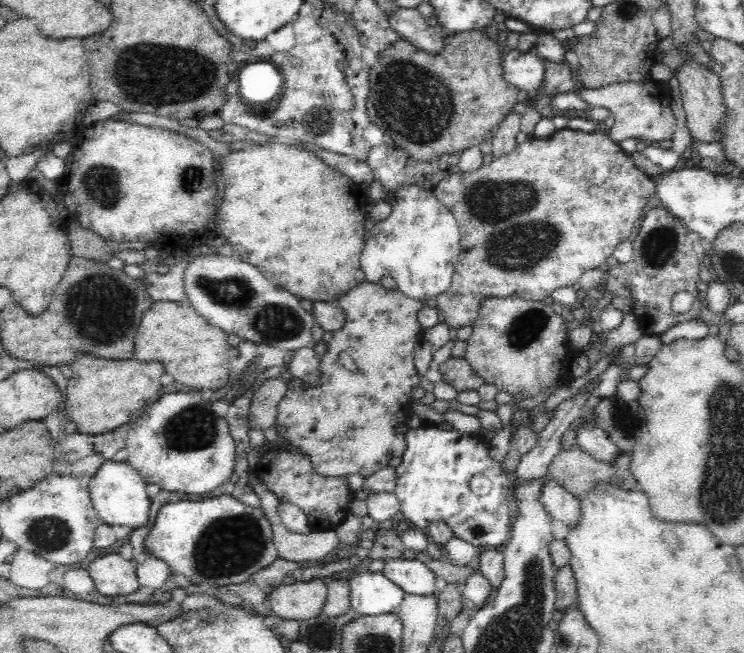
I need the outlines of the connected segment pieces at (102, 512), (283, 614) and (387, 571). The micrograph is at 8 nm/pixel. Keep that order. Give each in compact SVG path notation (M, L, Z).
M104 461L89 482L89 493L94 511L106 525L128 526L138 529L147 524L150 511L150 497L146 493L146 481L126 461Z
M320 578L288 585L282 583L272 588L266 600L271 611L283 620L303 621L320 614L326 594L326 581Z
M386 559L381 573L405 594L428 595L437 592L434 573L418 559Z

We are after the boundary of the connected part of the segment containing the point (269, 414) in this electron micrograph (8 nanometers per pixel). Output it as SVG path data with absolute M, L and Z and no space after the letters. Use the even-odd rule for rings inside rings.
M272 377L266 380L256 391L250 406L248 425L252 428L275 427L278 420L278 404L288 393L288 382Z

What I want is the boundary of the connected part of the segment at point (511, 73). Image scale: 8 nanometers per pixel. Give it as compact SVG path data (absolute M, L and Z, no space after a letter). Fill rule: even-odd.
M504 50L501 62L504 78L518 90L536 90L542 84L544 67L534 51Z

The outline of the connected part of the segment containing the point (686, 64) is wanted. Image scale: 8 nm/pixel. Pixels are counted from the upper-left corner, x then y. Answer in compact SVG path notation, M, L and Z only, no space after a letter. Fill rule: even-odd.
M691 58L684 60L674 70L674 77L679 83L682 107L691 136L700 142L712 143L712 140L716 140L716 136L718 136L714 130L724 120L724 99L722 99L722 91L720 91L720 77L713 73L710 67L705 68L703 64L698 64Z

